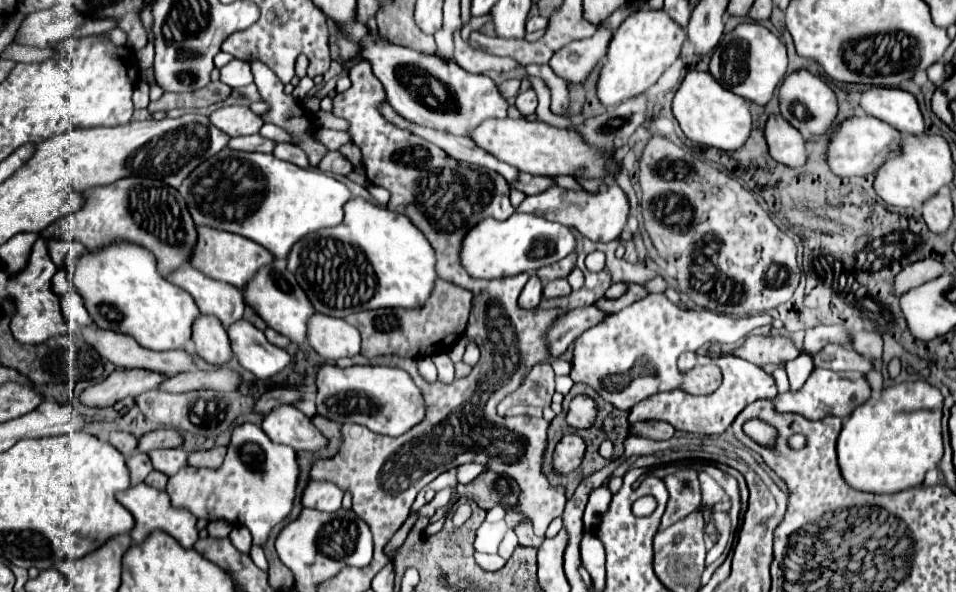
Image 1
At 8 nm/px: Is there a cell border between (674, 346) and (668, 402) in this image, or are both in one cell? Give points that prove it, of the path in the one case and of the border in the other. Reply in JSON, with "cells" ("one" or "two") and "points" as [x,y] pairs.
{"cells":"two","points":[[630,409],[643,399],[657,393],[682,390],[685,393],[696,396],[709,395]]}

